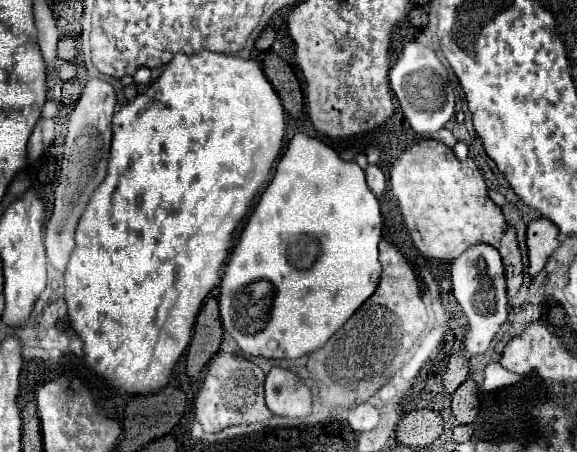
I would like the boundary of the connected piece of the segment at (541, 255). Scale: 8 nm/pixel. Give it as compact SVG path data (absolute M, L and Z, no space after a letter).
M544 217L534 219L526 231L526 245L528 245L528 263L530 263L528 273L530 279L536 279L536 275L544 269L546 259L560 247L558 227Z

